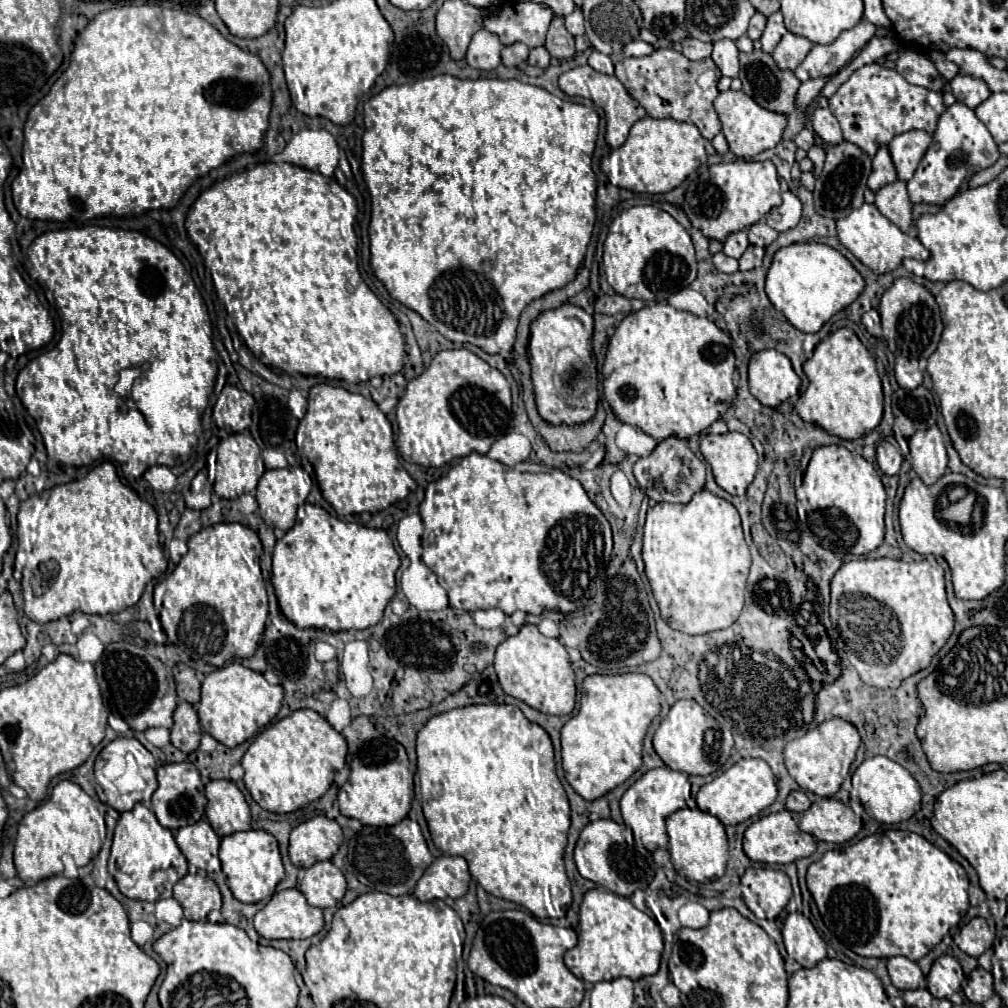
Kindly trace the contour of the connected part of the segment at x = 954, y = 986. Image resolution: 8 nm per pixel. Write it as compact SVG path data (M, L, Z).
M941 956L933 962L931 972L927 974L927 990L935 998L951 998L961 988L963 982L961 964L953 956Z

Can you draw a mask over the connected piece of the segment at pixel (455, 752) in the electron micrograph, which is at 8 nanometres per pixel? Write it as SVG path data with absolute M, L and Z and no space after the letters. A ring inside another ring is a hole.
M507 704L465 706L465 708L455 708L455 710L449 710L445 714L433 716L417 734L417 774L419 774L419 782L421 782L423 814L427 826L429 826L433 844L443 854L463 856L469 864L471 878L481 884L487 894L515 902L515 904L527 908L533 916L537 916L541 920L566 915L572 903L572 891L567 872L565 872L565 864L563 864L563 852L567 846L567 830L569 830L569 812L571 810L567 804L565 790L563 790L563 786L555 774L555 758L553 758L553 746L551 746L549 734L539 724L529 722L517 706L507 706Z

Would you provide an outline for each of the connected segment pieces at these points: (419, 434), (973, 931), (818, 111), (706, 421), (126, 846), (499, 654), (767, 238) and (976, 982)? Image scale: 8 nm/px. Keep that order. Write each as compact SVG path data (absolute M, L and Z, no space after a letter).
M465 348L443 350L433 356L429 368L421 376L413 378L407 384L405 396L401 398L399 408L396 408L396 422L399 422L397 448L405 462L439 468L451 462L453 458L463 458L469 456L471 452L487 454L491 444L511 430L513 422L511 388L499 370L491 368L485 360L481 360L473 352Z
M973 918L955 936L955 942L961 948L961 952L975 958L981 956L985 950L989 950L993 940L995 940L995 930L987 924L985 918Z
M817 106L811 116L811 124L813 124L815 134L819 134L827 144L841 144L841 140L843 140L841 126L829 108Z
M653 304L639 312L627 314L615 334L609 338L607 356L603 364L603 394L613 414L623 422L641 428L657 442L677 436L691 438L707 430L719 420L733 402L735 396L735 356L731 340L709 318L699 318L691 312L675 310L669 304Z
M135 804L131 812L123 812L117 820L109 856L109 874L127 898L157 902L161 898L171 898L173 884L187 874L187 860L177 848L171 830L163 828L147 806Z
M521 626L517 636L507 638L495 652L495 674L505 694L523 700L545 714L571 714L575 706L575 672L561 640L547 638L537 626Z
M755 222L749 228L749 242L753 246L769 246L773 240L777 238L777 232L773 228L769 228L765 222Z
M975 968L969 974L969 982L967 982L965 994L973 1004L987 1002L993 996L993 974L983 970L983 968Z

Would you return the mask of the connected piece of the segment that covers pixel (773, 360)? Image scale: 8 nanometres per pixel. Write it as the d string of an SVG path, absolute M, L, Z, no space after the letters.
M761 350L749 360L751 394L765 406L777 408L791 396L799 394L801 380L789 358L777 350Z

